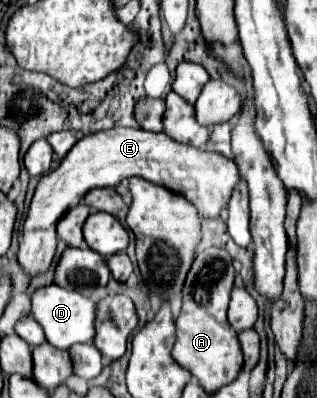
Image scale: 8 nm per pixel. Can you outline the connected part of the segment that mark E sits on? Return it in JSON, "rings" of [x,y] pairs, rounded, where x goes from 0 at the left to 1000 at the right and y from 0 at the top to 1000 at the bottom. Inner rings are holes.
{"rings":[[[350,322],[262,342],[249,362],[237,362],[237,372],[224,372],[224,382],[192,402],[192,412],[142,437],[110,472],[98,538],[85,538],[60,613],[60,663],[79,673],[79,683],[110,693],[161,668],[180,623],[174,568],[186,548],[218,523],[243,518],[281,477],[331,467],[356,472],[382,462],[388,447],[420,442],[577,487],[647,548],[685,548],[697,528],[716,523],[729,482],[754,457],[754,427],[735,402],[716,402],[716,392],[565,362],[514,332],[489,337],[451,322]]]}

